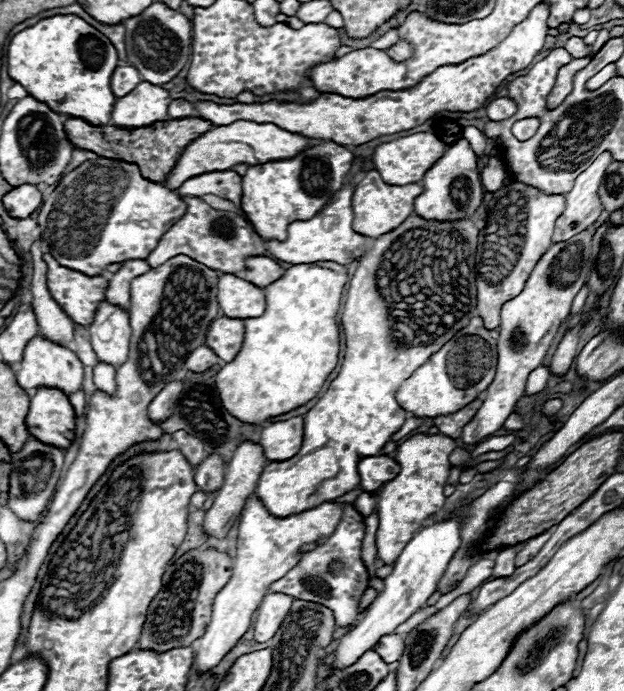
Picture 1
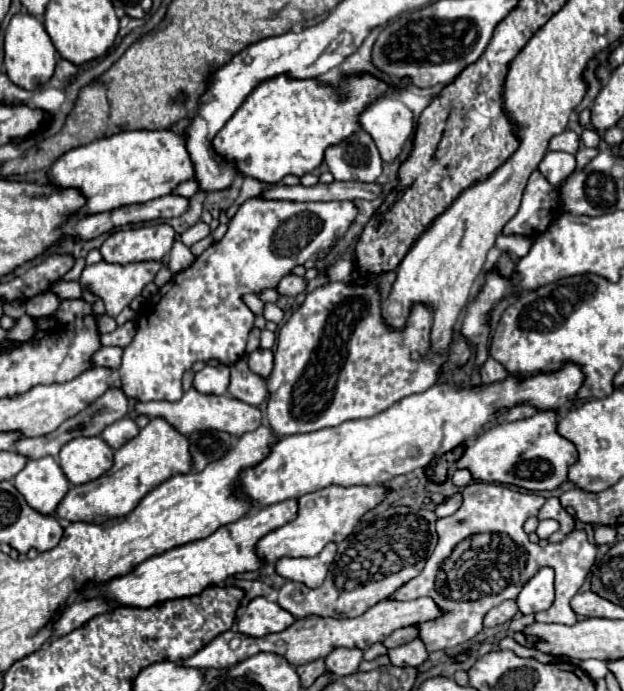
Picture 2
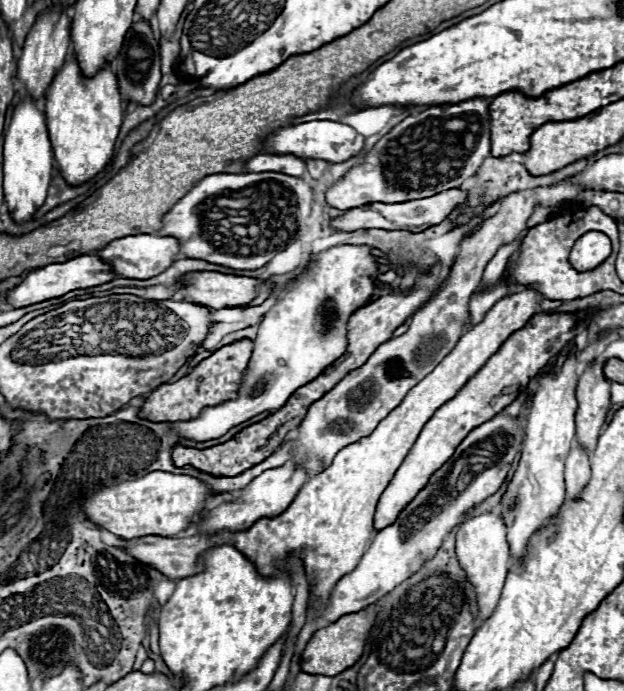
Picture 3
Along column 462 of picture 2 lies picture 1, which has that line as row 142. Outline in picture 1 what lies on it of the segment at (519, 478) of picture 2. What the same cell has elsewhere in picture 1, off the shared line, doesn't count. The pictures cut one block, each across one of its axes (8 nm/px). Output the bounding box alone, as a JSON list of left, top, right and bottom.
[414,138,482,220]

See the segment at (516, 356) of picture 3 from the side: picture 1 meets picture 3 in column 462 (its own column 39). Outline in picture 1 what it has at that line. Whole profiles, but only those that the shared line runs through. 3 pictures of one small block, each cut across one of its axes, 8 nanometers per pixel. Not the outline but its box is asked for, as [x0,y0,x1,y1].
[26,388,76,448]

